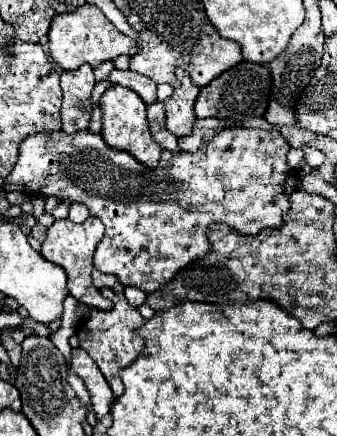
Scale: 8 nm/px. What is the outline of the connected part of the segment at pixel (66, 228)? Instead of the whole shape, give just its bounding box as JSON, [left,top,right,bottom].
[41,217,113,309]

